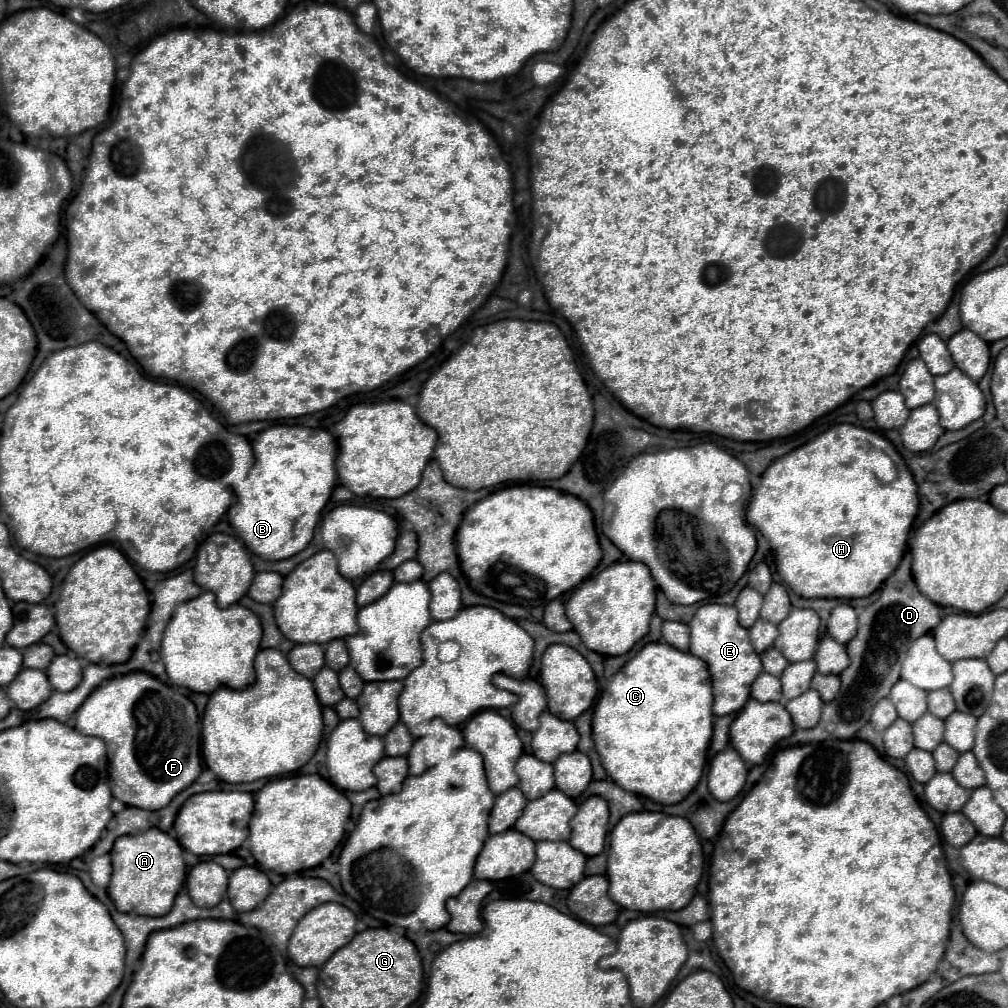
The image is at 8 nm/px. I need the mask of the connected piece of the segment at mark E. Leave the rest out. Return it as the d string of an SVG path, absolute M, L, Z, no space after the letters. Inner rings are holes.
M707 603L697 609L691 623L691 653L703 659L709 665L711 681L713 681L713 713L715 715L729 715L739 711L751 693L751 683L761 673L761 657L755 653L747 629L739 625L737 611L733 605L717 605Z

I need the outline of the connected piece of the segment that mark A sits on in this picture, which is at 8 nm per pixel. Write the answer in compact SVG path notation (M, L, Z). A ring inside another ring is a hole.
M151 827L137 835L123 835L111 849L113 875L107 887L117 911L159 917L167 915L173 907L175 895L185 881L185 861L181 845L165 831Z

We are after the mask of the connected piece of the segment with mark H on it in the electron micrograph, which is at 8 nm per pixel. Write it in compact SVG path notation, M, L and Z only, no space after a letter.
M851 423L836 424L821 433L819 437L811 440L811 443L802 445L799 449L775 459L763 473L761 485L752 492L746 509L747 522L756 527L769 541L775 556L776 570L781 579L799 595L806 599L811 598L834 598L834 599L857 599L867 597L878 590L886 579L897 569L900 561L907 550L907 540L912 529L913 522L919 510L918 486L913 479L913 473L905 465L904 459L899 455L891 441L887 441L883 435L855 427Z

